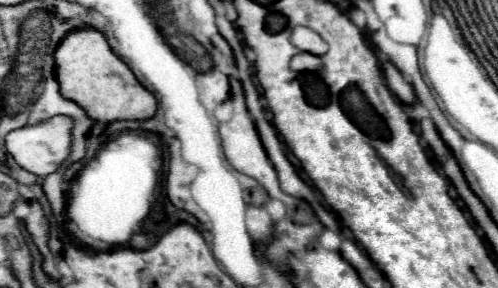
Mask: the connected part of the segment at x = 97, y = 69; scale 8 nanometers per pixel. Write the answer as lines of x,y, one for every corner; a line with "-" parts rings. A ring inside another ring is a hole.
95,28
71,30
55,52
55,74
61,84
61,94
87,110
89,118
99,122
115,120
145,120
157,110
155,96
139,84
129,66
115,56
103,32

